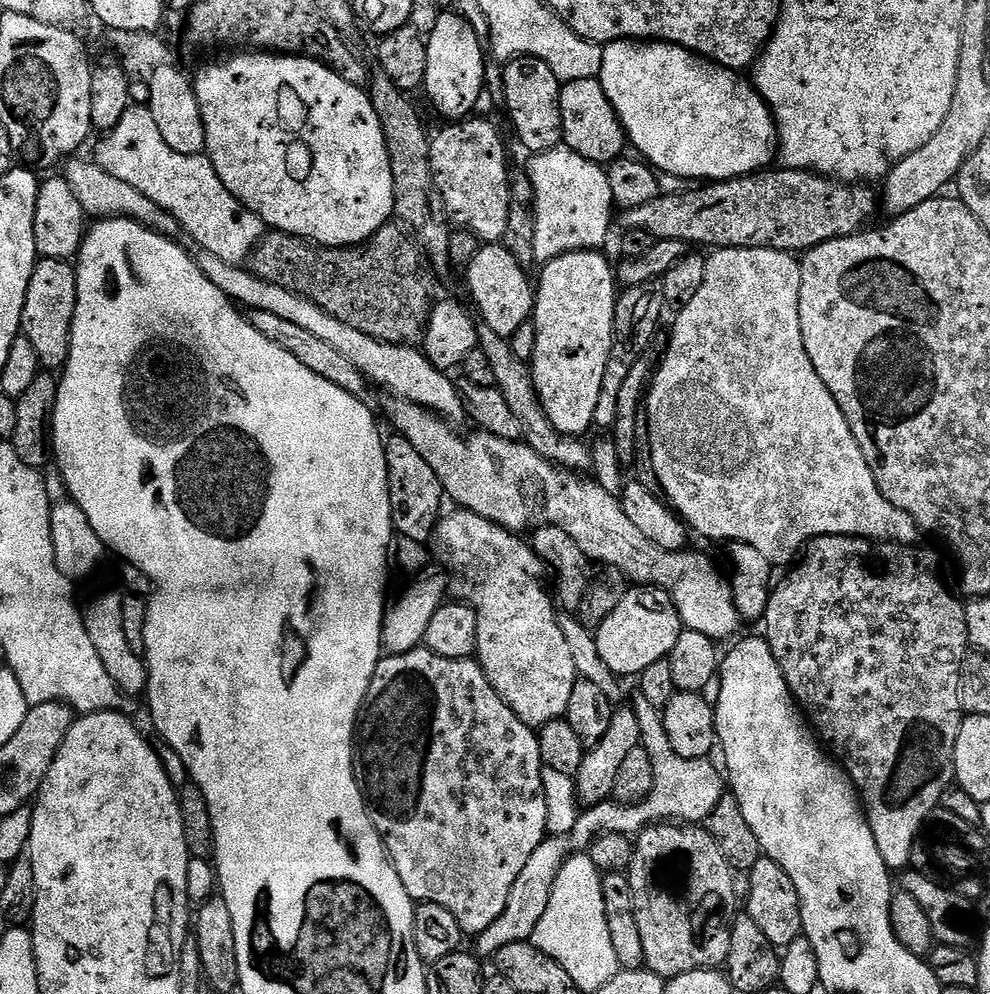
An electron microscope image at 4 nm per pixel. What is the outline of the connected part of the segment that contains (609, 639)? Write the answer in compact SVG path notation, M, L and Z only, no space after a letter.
M632 586L622 598L622 602L618 602L614 614L610 614L610 618L606 618L606 622L602 622L602 626L595 629L594 635L598 642L598 654L602 654L602 662L606 662L606 666L610 666L610 670L618 677L636 678L642 670L646 670L646 666L668 658L674 650L674 642L678 642L681 631L680 615L670 594L666 594L660 588Z

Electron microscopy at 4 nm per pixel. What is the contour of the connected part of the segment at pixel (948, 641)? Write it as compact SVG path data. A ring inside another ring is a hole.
M819 536L807 545L798 563L791 569L793 572L781 584L779 581L773 587L762 621L763 639L767 640L786 678L792 699L804 713L809 725L818 733L827 751L839 761L859 789L864 812L874 834L874 842L878 842L878 854L882 854L882 862L886 862L889 870L904 870L911 865L914 842L922 836L920 827L924 823L929 823L932 813L940 807L942 792L954 784L954 742L958 742L958 730L962 719L958 702L958 682L962 662L970 651L965 601L955 591L952 593L936 577L935 570L928 568L926 561L916 557L916 550L912 546L901 547L898 544L863 540L860 536Z

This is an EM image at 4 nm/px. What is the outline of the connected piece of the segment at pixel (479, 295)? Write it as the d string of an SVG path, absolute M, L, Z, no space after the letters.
M500 242L484 244L474 254L466 266L468 288L472 291L472 300L476 303L475 311L480 311L479 319L483 327L494 330L494 334L511 338L518 334L522 322L532 319L532 309L536 307L536 293L533 281L528 281L529 273L518 264L513 254Z

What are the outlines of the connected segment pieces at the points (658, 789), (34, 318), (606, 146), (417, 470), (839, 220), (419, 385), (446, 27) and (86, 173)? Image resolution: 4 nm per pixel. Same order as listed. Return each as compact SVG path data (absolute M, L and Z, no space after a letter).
M639 694L633 695L630 707L638 718L640 747L647 750L650 762L654 762L654 790L650 790L650 794L641 804L605 802L585 807L580 813L578 822L574 822L574 830L570 830L567 836L549 835L545 838L538 846L538 850L530 854L522 874L518 874L514 890L510 890L510 898L506 900L506 910L502 910L502 918L498 918L494 926L486 926L486 930L482 930L475 937L477 948L475 951L481 957L495 958L498 950L502 950L502 946L511 946L513 942L523 940L531 941L538 922L542 922L542 914L546 914L546 902L550 902L550 894L560 873L560 867L577 850L591 849L593 842L600 836L622 834L631 837L661 822L699 825L707 821L714 806L718 806L718 802L726 794L725 777L719 767L716 769L712 765L711 759L695 760L674 754L670 738L666 738L661 709L655 708L651 702L646 702L646 698Z
M37 259L30 278L30 286L26 290L20 330L23 336L30 338L30 346L34 346L34 354L40 356L41 369L60 370L67 364L77 302L78 278L75 267L66 260Z
M599 79L569 80L560 89L560 109L564 127L563 143L590 162L607 166L625 155L624 127Z
M399 434L389 435L384 441L386 466L388 467L388 493L392 511L392 527L396 536L414 538L414 542L427 545L433 539L436 525L442 519L440 507L446 504L444 487L438 482L430 462L410 446L410 442Z
M777 167L777 172L773 170L761 170L753 172L751 176L740 176L737 180L717 180L715 182L705 183L703 186L692 186L689 192L672 192L656 196L650 202L646 202L643 206L634 206L633 208L625 208L619 213L618 224L621 229L629 228L630 230L646 230L646 234L650 234L655 240L677 240L689 246L701 244L707 250L719 250L722 248L769 248L770 250L778 250L779 252L790 252L793 254L803 254L809 252L811 248L817 248L822 242L830 242L837 240L843 236L855 236L857 232L865 227L864 224L872 215L875 214L876 208L878 212L878 192L875 187L869 186L864 182L855 184L845 184L838 180L829 180L827 176L819 175L815 172L803 172L797 168Z
M197 251L195 257L202 274L206 274L206 278L210 278L210 282L214 282L214 286L218 286L218 290L222 290L222 294L229 296L237 305L248 310L266 310L269 314L278 314L278 318L286 318L286 322L295 322L297 326L302 326L302 330L310 330L310 334L323 338L328 345L334 346L334 350L338 350L350 363L358 366L360 373L367 376L373 385L381 384L395 399L414 402L449 422L465 419L464 403L454 380L452 384L453 377L435 368L419 347L375 340L370 334L332 317L314 301L255 276L247 267L222 262L209 252Z
M452 10L440 14L427 41L424 94L427 94L433 108L446 118L445 121L459 122L467 119L486 88L488 64L485 49L484 52L482 50L483 41L463 16Z
M72 158L63 165L64 172L62 178L74 190L78 202L82 202L82 210L88 218L123 218L133 220L139 224L145 224L150 230L160 232L163 236L176 238L181 235L180 224L162 206L158 206L146 194L141 194L139 190L134 190L134 186L129 186L126 182L118 182L118 178L113 178L111 174L106 174L95 162L83 164L82 161Z

